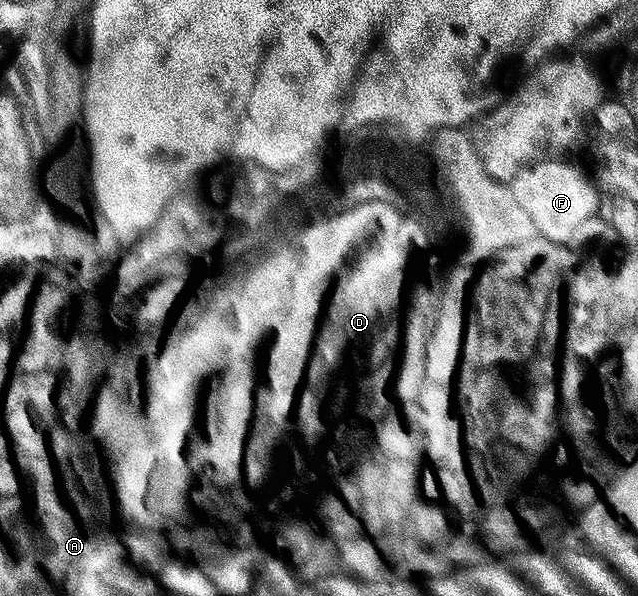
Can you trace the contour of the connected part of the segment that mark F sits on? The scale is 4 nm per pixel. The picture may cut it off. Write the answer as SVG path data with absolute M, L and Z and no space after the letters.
M540 160L524 167L513 181L515 195L521 200L525 212L533 220L536 231L551 242L571 244L575 242L581 224L589 216L599 214L600 187L590 173L563 160Z

